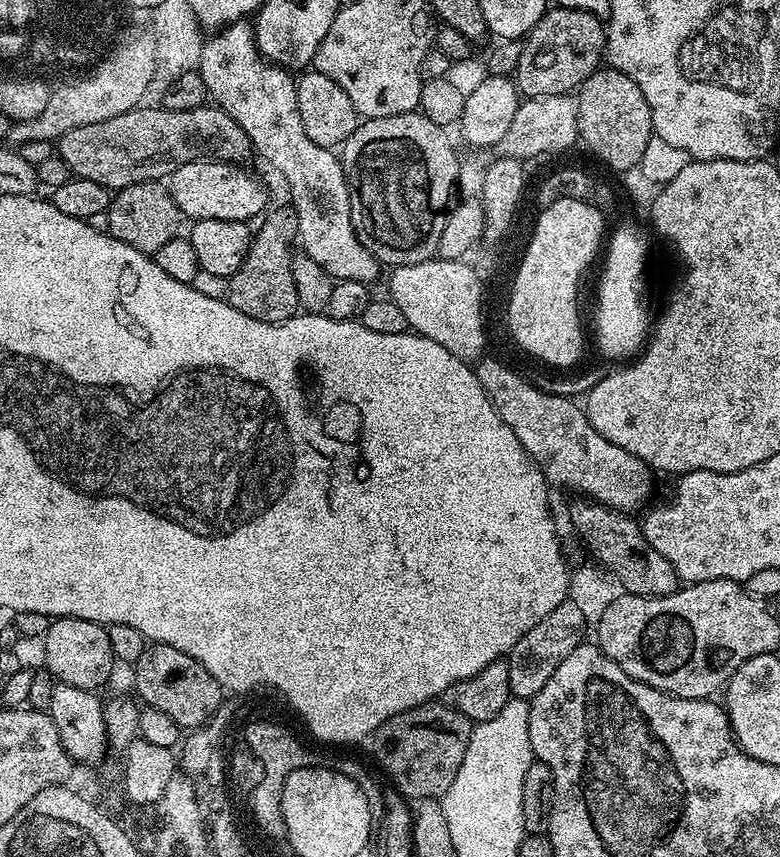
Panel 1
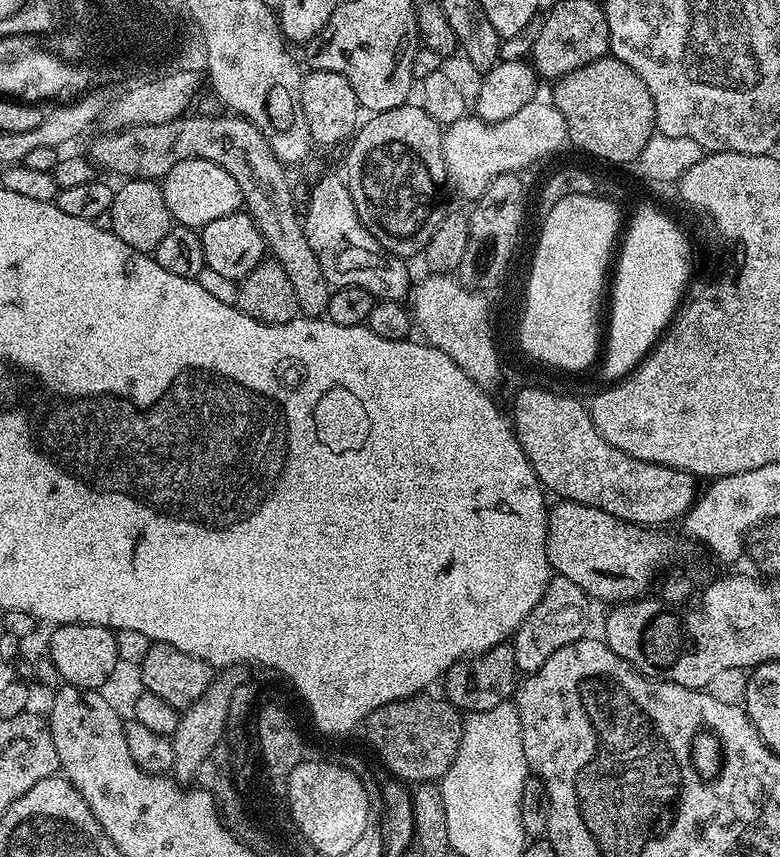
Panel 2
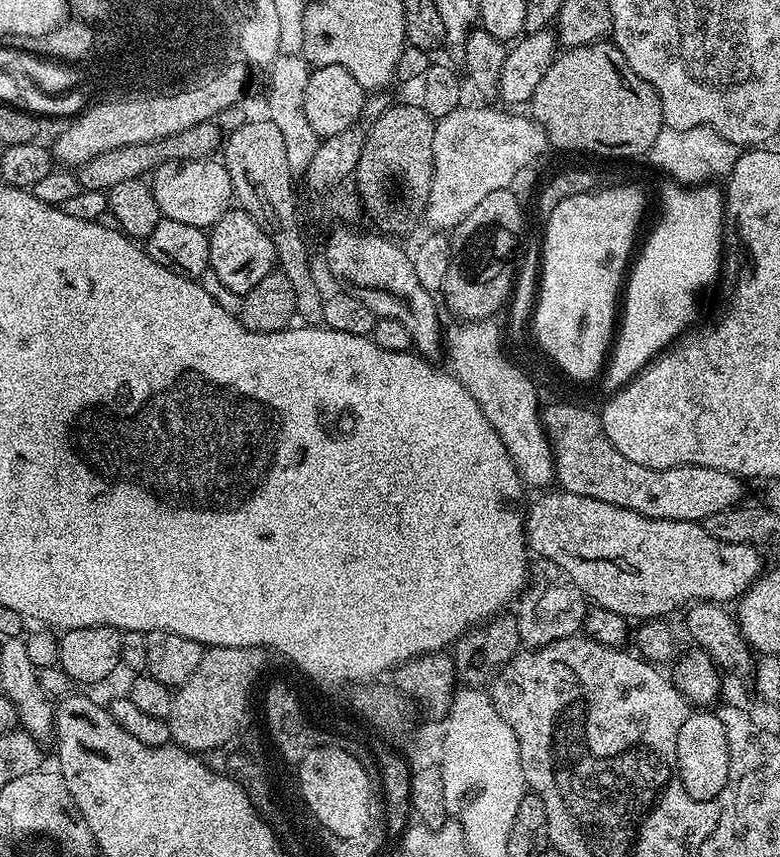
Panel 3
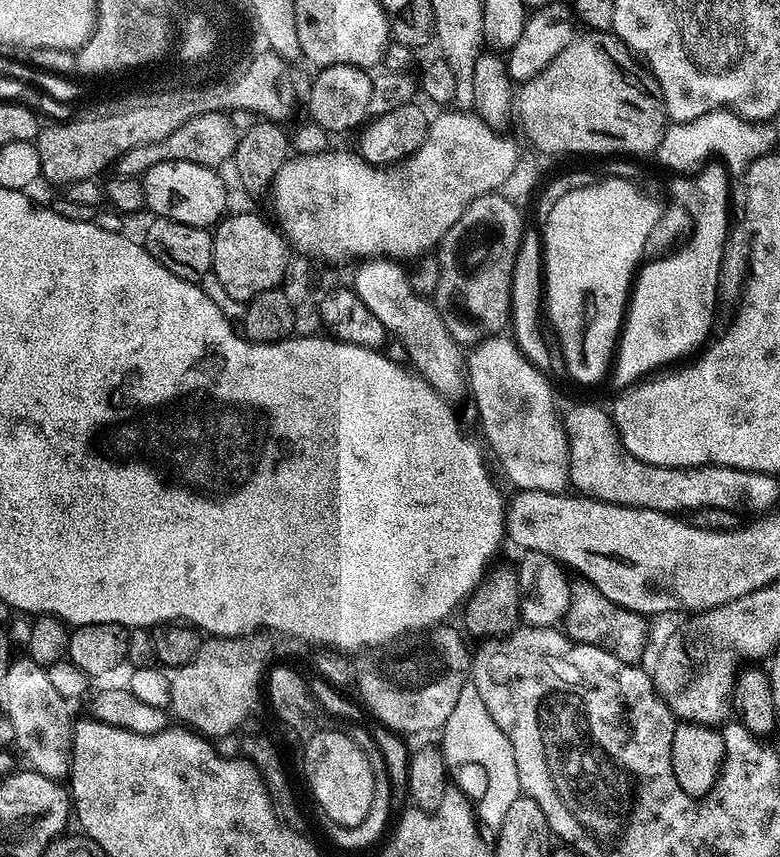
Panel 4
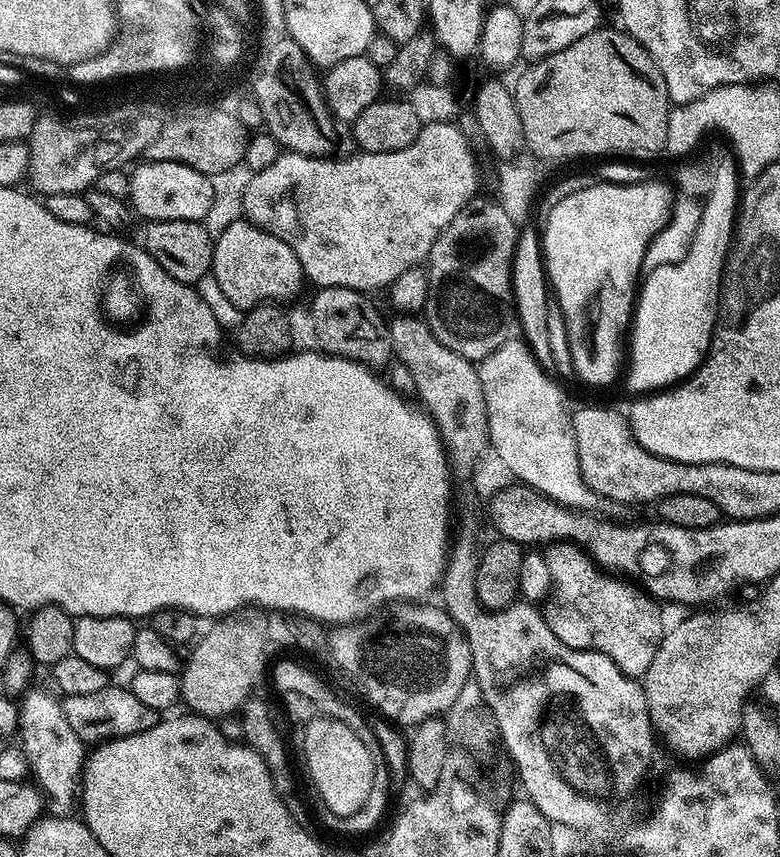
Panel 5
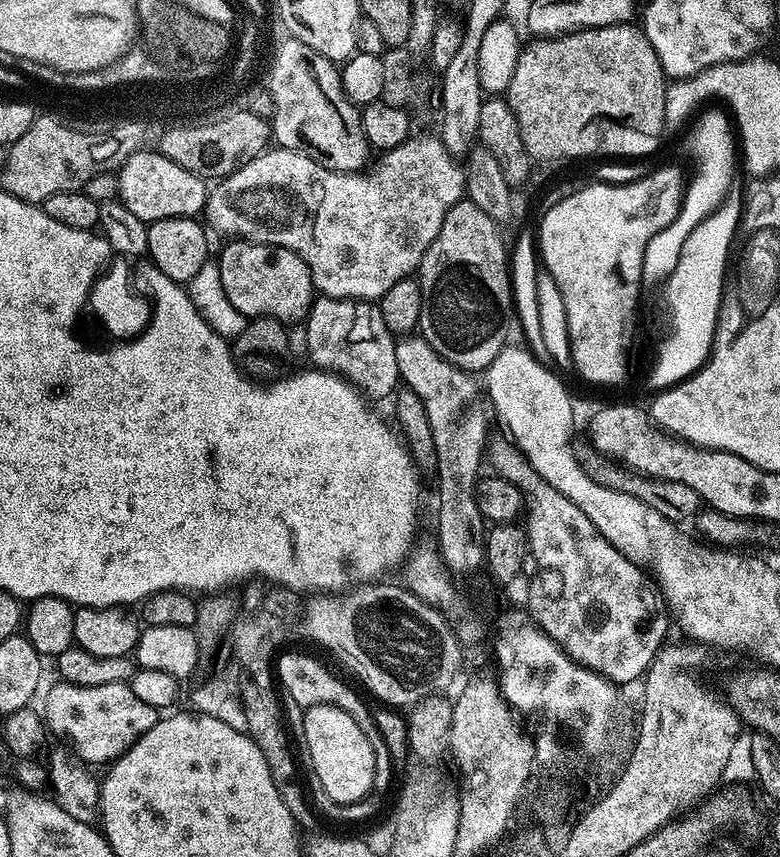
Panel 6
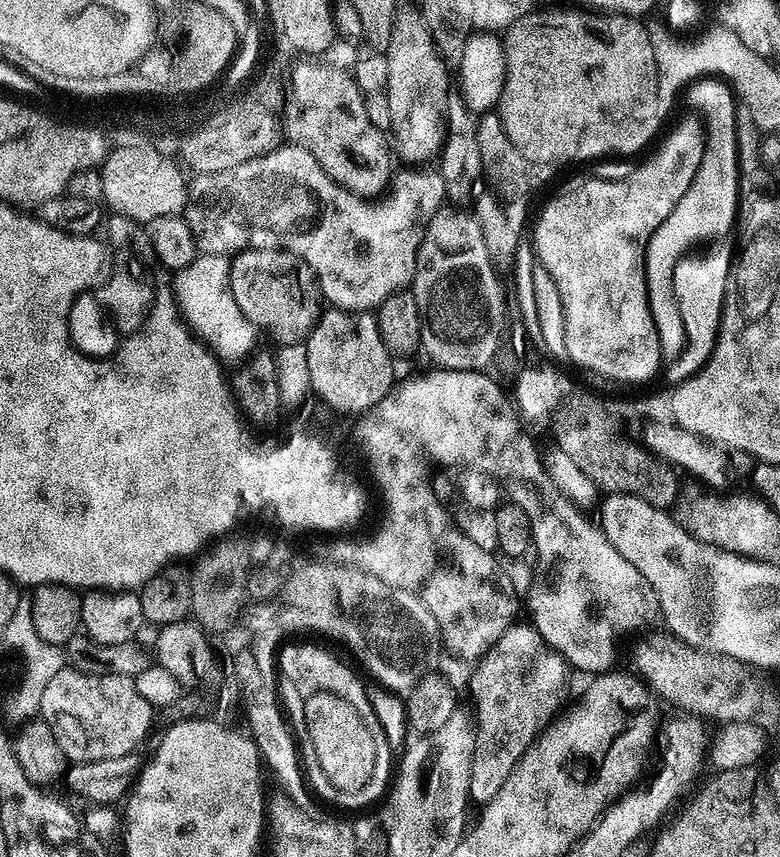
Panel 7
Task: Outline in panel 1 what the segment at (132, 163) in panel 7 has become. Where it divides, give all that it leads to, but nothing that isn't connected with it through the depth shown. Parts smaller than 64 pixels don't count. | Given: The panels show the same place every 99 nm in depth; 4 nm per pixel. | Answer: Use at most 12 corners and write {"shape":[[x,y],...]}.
{"shape":[[195,160],[170,177],[189,221],[251,221],[264,188],[236,162]]}

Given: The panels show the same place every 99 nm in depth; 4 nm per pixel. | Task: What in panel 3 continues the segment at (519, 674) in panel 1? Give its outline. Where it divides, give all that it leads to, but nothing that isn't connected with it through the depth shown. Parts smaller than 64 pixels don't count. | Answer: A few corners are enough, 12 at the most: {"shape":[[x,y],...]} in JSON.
{"shape":[[537,559],[514,615],[521,645],[575,636],[584,594],[549,560]]}

